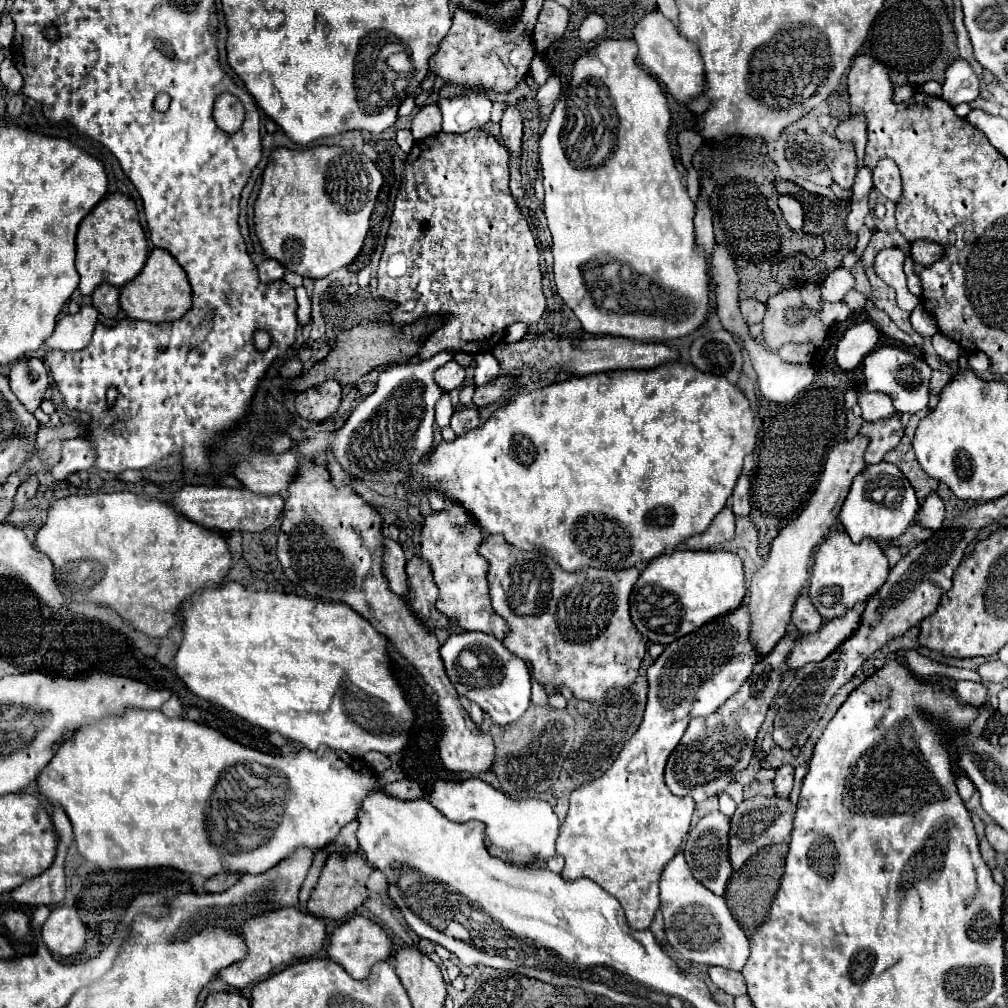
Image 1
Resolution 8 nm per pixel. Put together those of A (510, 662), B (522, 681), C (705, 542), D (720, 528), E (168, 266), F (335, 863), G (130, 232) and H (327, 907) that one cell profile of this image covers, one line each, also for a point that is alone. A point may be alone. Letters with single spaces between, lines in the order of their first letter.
A B
C D
E
F H
G

